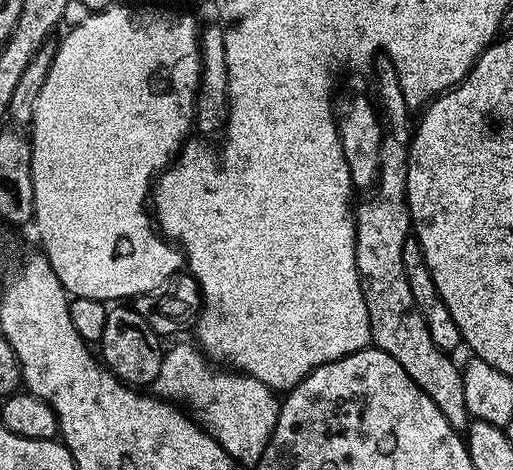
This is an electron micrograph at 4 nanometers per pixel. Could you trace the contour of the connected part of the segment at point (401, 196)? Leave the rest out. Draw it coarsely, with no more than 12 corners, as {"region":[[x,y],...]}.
{"region":[[374,59],[384,139],[354,210],[371,345],[406,368],[457,432],[462,370],[430,340],[402,264],[410,107]]}

